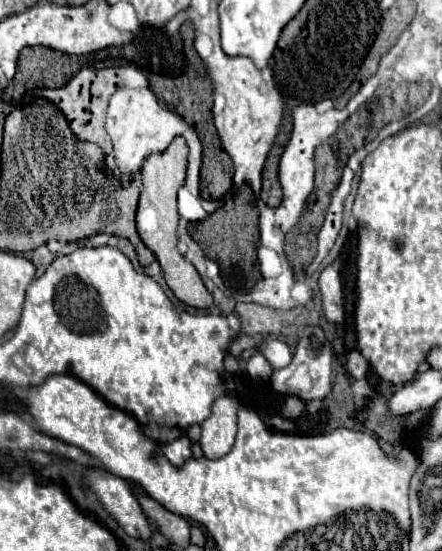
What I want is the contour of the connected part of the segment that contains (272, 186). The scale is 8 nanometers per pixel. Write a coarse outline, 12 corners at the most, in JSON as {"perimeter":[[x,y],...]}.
{"perimeter":[[271,149],[263,169],[261,199],[277,207],[281,185],[277,179],[283,149]]}

